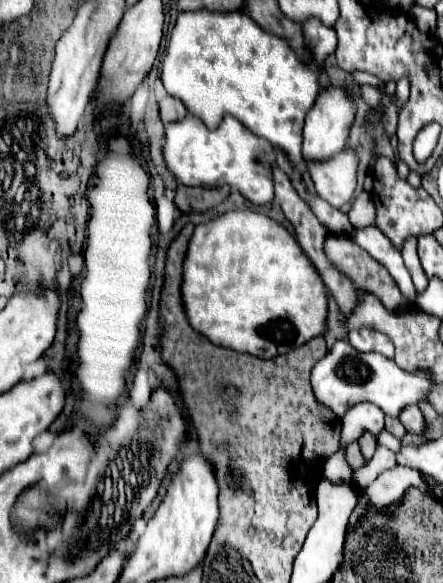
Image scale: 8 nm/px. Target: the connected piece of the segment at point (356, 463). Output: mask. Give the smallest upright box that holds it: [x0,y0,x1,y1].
[348,442,366,470]

